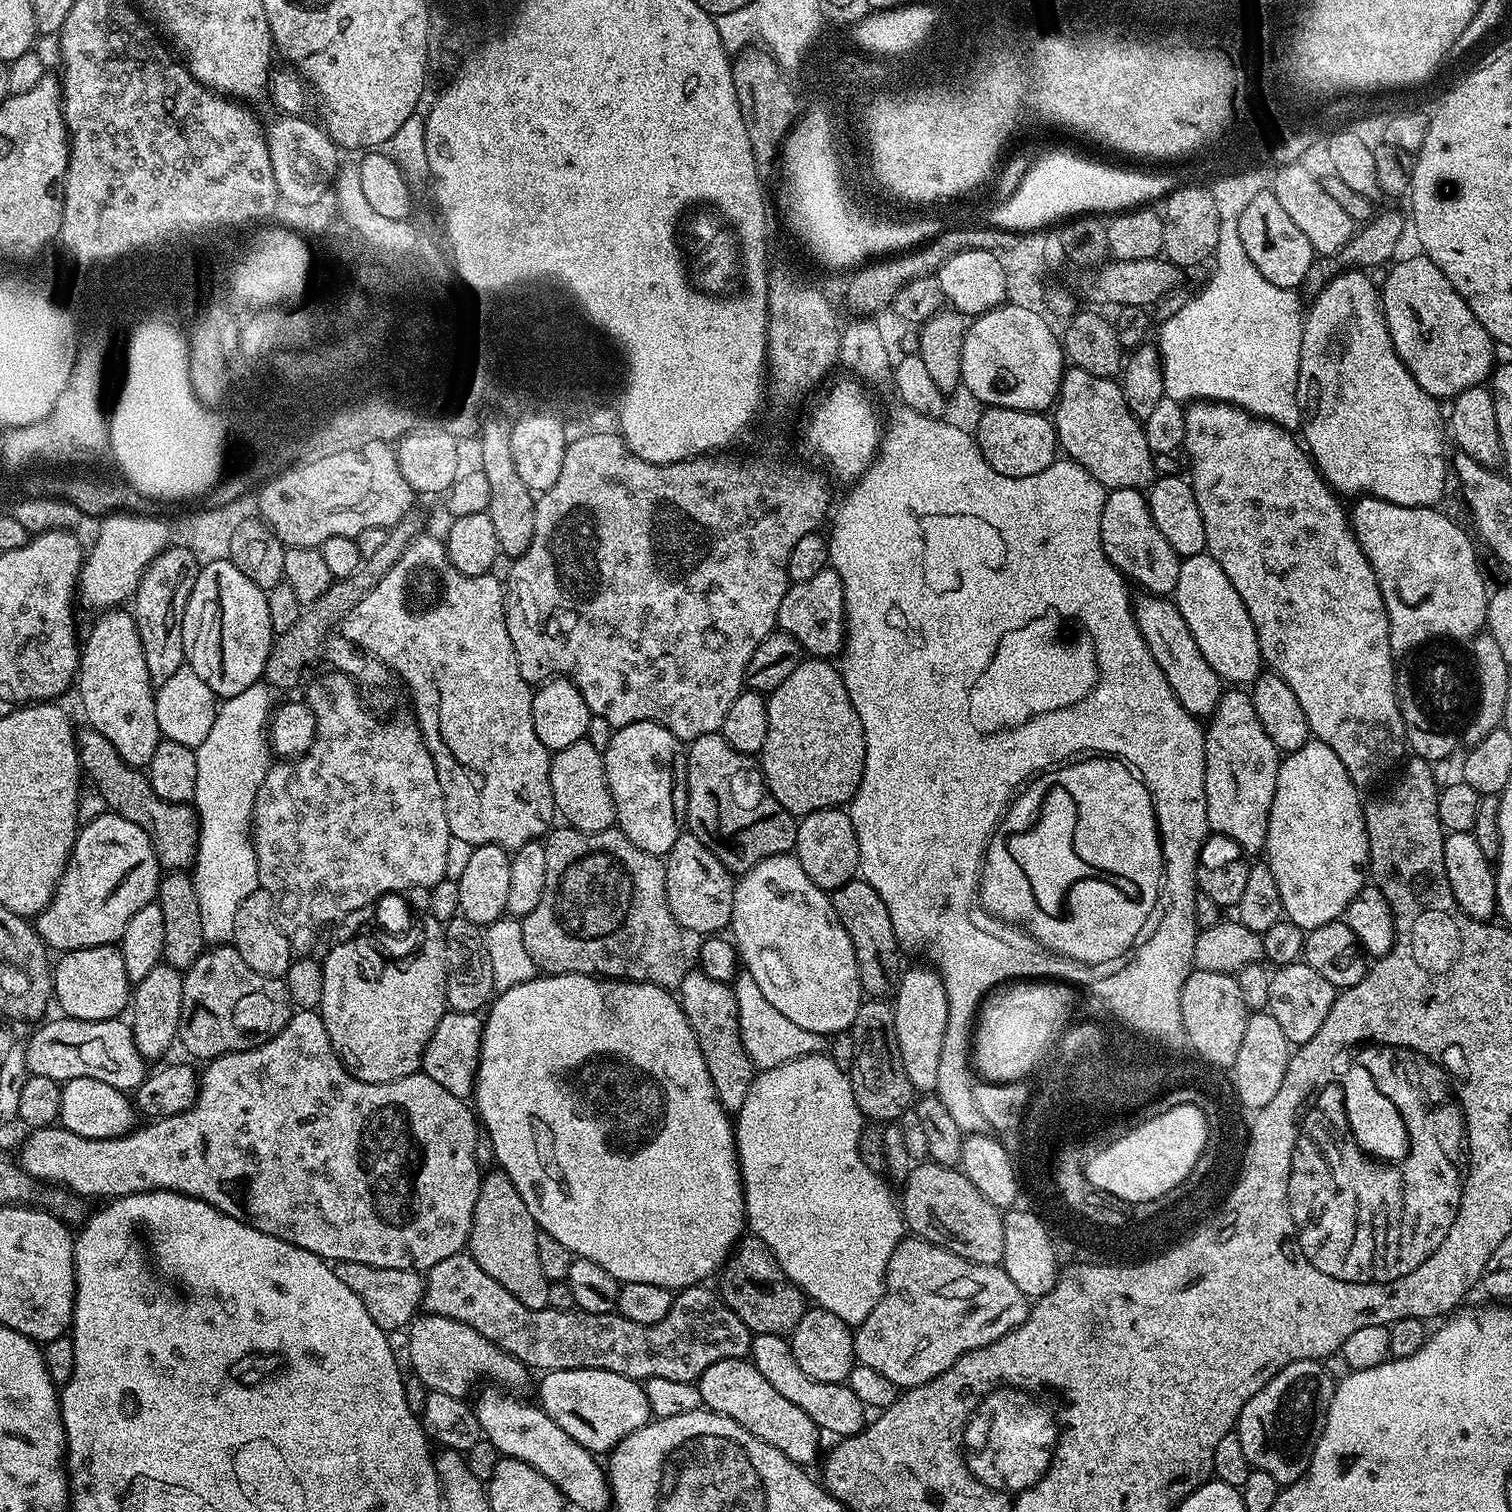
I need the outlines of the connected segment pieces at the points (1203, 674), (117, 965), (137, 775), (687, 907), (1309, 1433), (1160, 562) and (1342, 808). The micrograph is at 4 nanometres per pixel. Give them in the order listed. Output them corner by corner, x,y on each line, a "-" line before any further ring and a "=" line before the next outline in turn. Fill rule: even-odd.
1144,596
1140,601
1137,599
1134,611
1138,630
1150,654
1154,654
1154,662
1158,662
1162,674
1166,674
1166,682
1170,682
1174,698
1182,702
1190,715
1197,718
1211,717
1222,695
1222,681
1210,662
1202,658
1202,650
1198,650
1198,642
1194,642
1194,634
1190,634
1186,618
1182,618
1171,599
1163,600
1160,596
=
111,944
65,952
54,964
54,1000
70,1020
114,1020
130,1004
130,983
119,947
=
91,726
79,729
76,738
76,753
80,756
80,766
85,777
92,779
91,787
99,792
100,797
106,801
109,809
117,816
126,818
126,822
134,822
134,826
142,826
154,846
154,854
158,858
161,869
188,870
196,863
196,847
200,841
200,819
196,817
195,807
188,804
171,804
158,794
154,794
152,784
141,769
131,768
125,760
114,750
110,738
102,738
102,734
95,732
=
681,834
678,842
674,842
666,857
664,877
672,917
685,933
697,932
700,938
708,938
723,933
731,925
734,906
733,873
725,868
712,849
698,842
696,836
=
1314,1360
1288,1364
1282,1371
1271,1376
1262,1386
1262,1390
1258,1390
1258,1394
1254,1394
1245,1402
1240,1417
1236,1419
1234,1435
1242,1442
1242,1454
1246,1454
1249,1465
1257,1472
1270,1474
1270,1478
1274,1478
1281,1486
1293,1484
1307,1470
1308,1460
1312,1456
1314,1437
1318,1432
1316,1391
1329,1391
1328,1384
1320,1373
1320,1367
=
1114,488
1104,497
1102,506
1102,526
1100,527
1100,541
1104,547
1108,561
1115,568
1169,568
1175,570
1180,567
1181,557
1162,538
1158,526
1154,526
1154,518
1150,514
1148,497
1139,488
=
1309,739
1308,743
1281,759
1274,802
1268,815
1264,852
1270,874
1274,874
1278,894
1282,894
1284,916
1299,928
1317,928
1326,926
1326,922
1341,919
1352,899
1364,889
1368,866
1368,835
1360,792
1361,789
1350,778
1346,766
1342,766
1342,758
1338,758
1330,746
1318,739

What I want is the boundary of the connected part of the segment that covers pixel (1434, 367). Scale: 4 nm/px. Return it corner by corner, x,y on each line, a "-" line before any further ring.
1423,254
1397,259
1388,269
1388,277
1382,284
1382,307
1384,321
1392,339
1398,358
1414,374
1414,382
1426,390
1426,394
1437,398
1454,398
1460,392
1481,387
1491,377
1492,369
1498,363
1497,345
1492,335
1484,329
1482,322
1474,318
1470,306
1454,290
1452,283
1438,270
1431,258

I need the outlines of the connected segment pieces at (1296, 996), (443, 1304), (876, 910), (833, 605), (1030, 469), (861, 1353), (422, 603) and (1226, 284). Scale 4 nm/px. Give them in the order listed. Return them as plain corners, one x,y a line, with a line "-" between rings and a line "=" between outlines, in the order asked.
1299,960
1277,967
1271,975
1266,1011
1278,1022
1279,1029
1289,1045
1299,1046
1310,1042
1310,1038
1318,1034
1318,1029
1321,1028
1322,1022
1326,1022
1326,1014
1330,1014
1330,1006
1334,1006
1337,995
1338,990
1326,981
1318,970
1311,969
1308,964
=
457,1254
435,1264
426,1276
426,1291
422,1301
429,1313
445,1316
462,1322
478,1334
482,1334
491,1344
496,1344
503,1352
509,1352
515,1360
529,1369
551,1370
553,1368
601,1368
628,1376
632,1380
653,1380
655,1376
670,1378
674,1382
696,1382
703,1372
714,1362
739,1360
747,1357
752,1350
753,1333
708,1286
685,1288
673,1299
670,1314
657,1324
630,1322
625,1316
607,1312
590,1314
579,1310
559,1312
558,1309
531,1308
522,1306
510,1290
506,1290
478,1262
468,1254
=
854,878
848,884
836,889
831,893
830,899
846,934
850,934
850,942
854,946
858,962
863,995
868,998
891,997
894,985
900,979
902,963
900,964
901,946
896,941
894,926
890,922
890,910
886,910
886,902
878,898
878,890
874,890
874,886
870,886
863,878
=
829,566
814,574
814,578
809,578
807,582
792,584
782,598
782,606
778,606
776,623
779,631
793,636
809,657
839,657
844,651
846,635
842,578
838,578
835,570
=
991,406
985,407
983,411
980,421
974,427
976,445
982,452
982,458
986,458
988,465
998,470
998,474
1026,478
1030,474
1042,474
1046,466
1058,459
1056,425
1045,413
=
905,1238
901,1240
900,1245
890,1254
888,1259
888,1268
884,1272
884,1297
878,1302
878,1306
874,1306
874,1310
870,1310
870,1314
855,1329
852,1341
854,1342
857,1361
861,1365
872,1367
878,1374
882,1374
883,1378
888,1378
890,1382
896,1385
897,1389
911,1390
920,1387
921,1384
930,1383
937,1376
943,1376
945,1370
954,1366
956,1360
962,1358
965,1352
975,1352
977,1348
995,1344
1007,1332
1012,1332
1020,1324
1023,1324
1028,1319
1029,1311
1029,1301
1024,1293
1018,1290
1018,1286
1014,1286
1014,1282
1010,1282
1010,1278
1004,1272
1003,1267
995,1264
972,1264
935,1242
929,1242
924,1238
=
421,534
416,537
410,546
390,566
390,572
354,610
346,617
342,625
342,635
361,652
367,652
369,656
377,656
393,674
412,691
412,700
416,703
416,716
418,727
422,733
422,739
428,745
428,752
434,758
434,766
438,770
438,786
442,786
442,798
446,806
446,822
452,831
453,841
460,840
467,846
478,844
496,844
499,848
515,850
523,844
531,844
539,841
553,827
552,816
557,815
554,794
550,790
550,766
552,765
548,749
542,746
538,734
534,734
534,722
532,721
532,694
533,689
524,681
518,670
518,658
514,654
514,646
510,642
510,634
506,630
504,621
504,594
505,585
495,580
495,575
467,576
458,571
448,561
448,550
443,539
435,540
429,534
=
1220,222
1220,237
1216,243
1215,260
1216,265
1212,268
1212,277
1209,278
1208,285
1196,297
1188,298
1178,314
1159,325
1158,347
1162,378
1164,379
1164,395
1169,401
1171,399
1184,400
1183,402
1214,400
1221,404
1234,404
1238,408
1243,408
1249,416
1258,416
1262,420
1269,420
1271,424
1276,424
1279,428
1295,429
1295,424
1297,427
1301,423
1300,407
1296,404
1296,383
1298,382
1298,362
1300,361
1302,330
1304,329
1302,308
1300,312
1300,300
1296,297
1297,293
1290,288
1274,286
1274,282
1267,280
1258,271
1258,266
1254,266
1254,262
1250,262
1250,258
1246,258
1246,250
1242,250
1242,238
1238,238
1238,226
1233,223

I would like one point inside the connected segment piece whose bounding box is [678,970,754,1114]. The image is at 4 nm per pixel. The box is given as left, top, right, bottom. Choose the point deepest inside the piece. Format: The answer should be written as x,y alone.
710,1007

